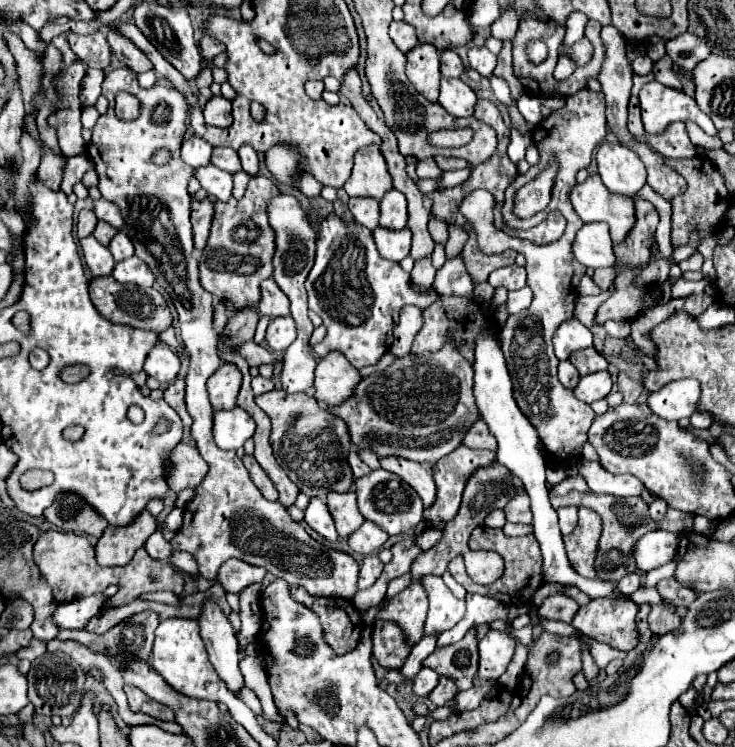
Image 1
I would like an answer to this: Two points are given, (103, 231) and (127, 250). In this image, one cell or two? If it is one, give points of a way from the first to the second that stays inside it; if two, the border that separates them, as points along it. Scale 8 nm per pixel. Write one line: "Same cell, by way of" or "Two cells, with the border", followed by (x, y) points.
Two cells, with the border (109, 247), (112, 238), (114, 238), (114, 236), (116, 236), (116, 234), (119, 234), (121, 231)

